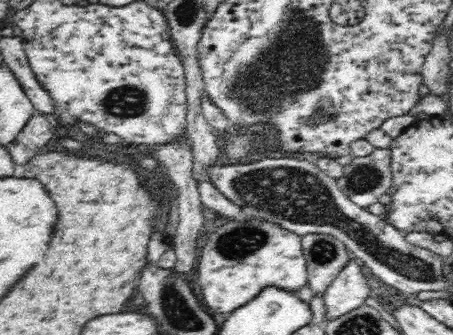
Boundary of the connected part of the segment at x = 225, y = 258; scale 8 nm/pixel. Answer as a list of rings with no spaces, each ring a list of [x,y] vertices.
[[[248,218],[248,221],[230,219],[210,231],[197,267],[204,305],[216,313],[228,315],[252,301],[264,287],[277,287],[296,293],[307,283],[302,237],[259,218]]]

